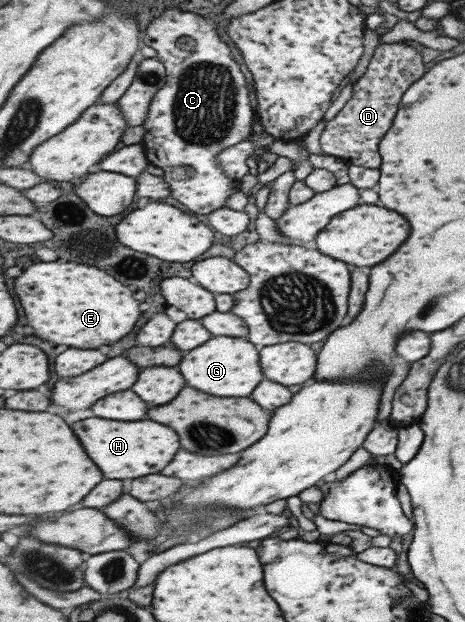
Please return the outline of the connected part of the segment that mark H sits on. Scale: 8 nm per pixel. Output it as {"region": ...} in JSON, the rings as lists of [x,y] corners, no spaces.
{"region":[[[86,419],[72,425],[78,431],[82,443],[86,443],[86,451],[90,457],[102,467],[108,479],[136,479],[152,473],[160,473],[164,467],[172,463],[176,453],[182,449],[180,435],[158,423],[158,421],[126,421],[118,423],[112,419]]]}

